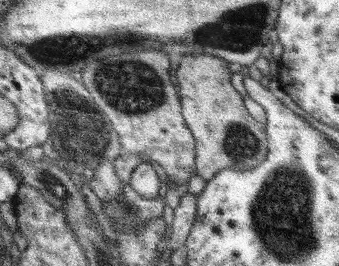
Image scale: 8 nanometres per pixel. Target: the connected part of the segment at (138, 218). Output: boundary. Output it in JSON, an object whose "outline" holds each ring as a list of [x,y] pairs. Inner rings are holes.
{"outline":[[[122,182],[122,193],[116,199],[102,201],[102,210],[115,231],[132,234],[152,218],[165,216],[165,199],[141,196],[128,182]]]}

